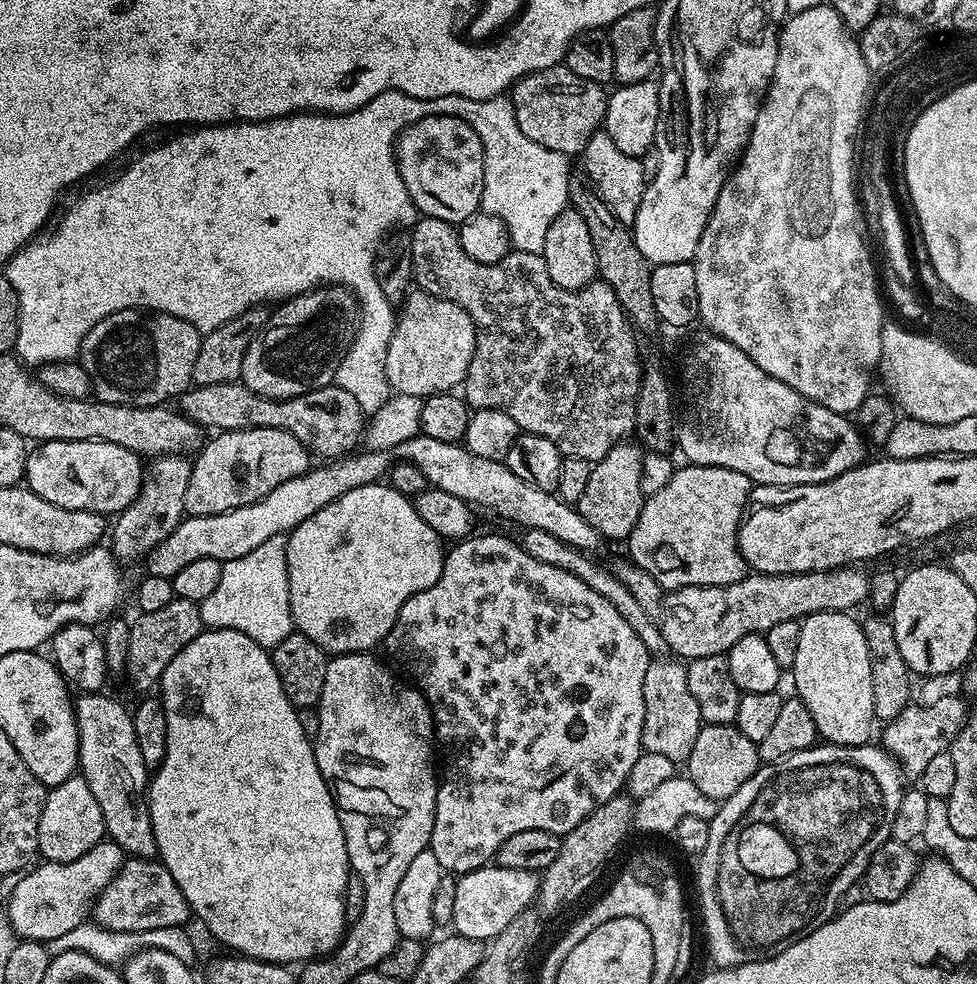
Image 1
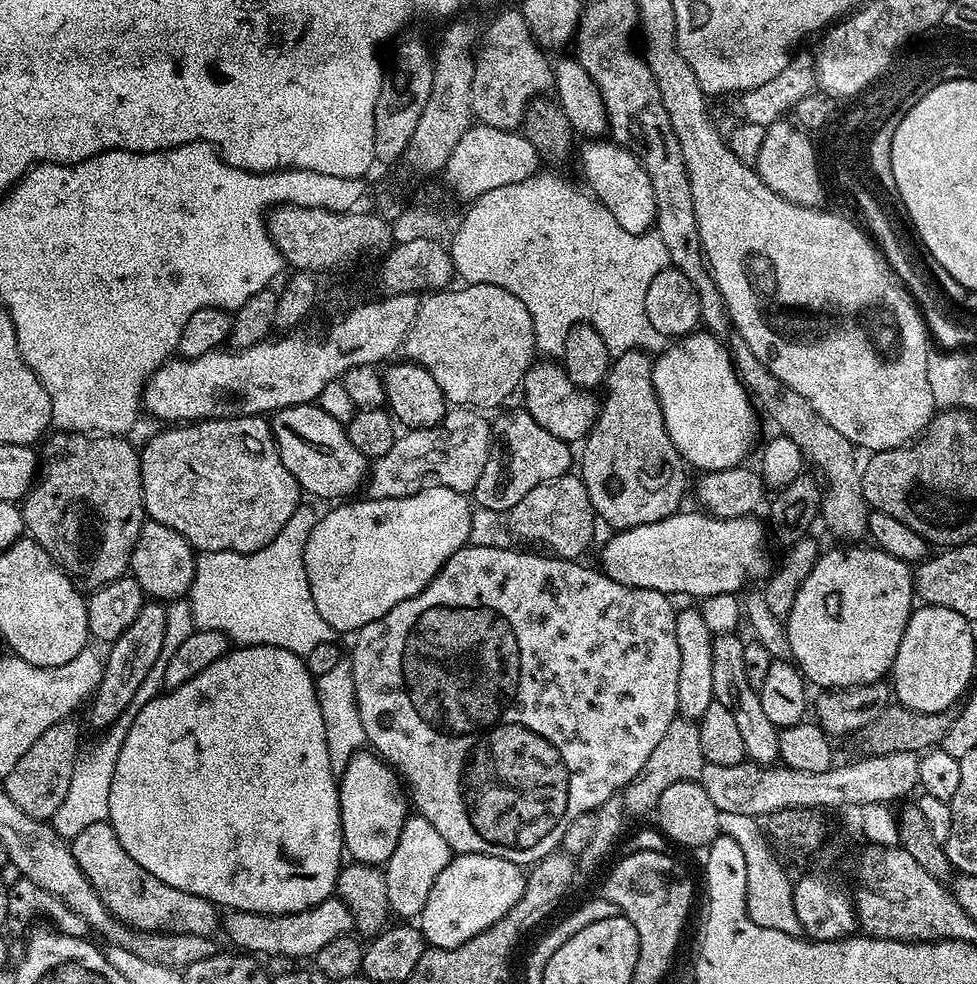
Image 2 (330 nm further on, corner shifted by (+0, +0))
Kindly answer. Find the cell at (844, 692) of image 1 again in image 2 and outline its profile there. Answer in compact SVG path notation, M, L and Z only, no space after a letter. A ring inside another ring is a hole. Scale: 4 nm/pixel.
M875 546L836 547L840 548L821 551L817 555L786 618L791 659L805 681L809 685L817 684L820 690L873 684L887 677L914 607L914 572L905 560L894 558L894 554L886 554Z

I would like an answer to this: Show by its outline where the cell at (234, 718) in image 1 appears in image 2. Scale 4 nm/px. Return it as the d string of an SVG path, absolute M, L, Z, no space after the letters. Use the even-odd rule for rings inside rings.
M236 646L222 658L210 662L210 666L190 678L190 682L146 702L146 706L142 706L142 710L138 710L138 714L132 718L126 742L122 742L122 750L118 750L118 766L114 766L114 782L110 782L110 814L107 821L114 834L118 834L122 850L126 850L126 854L130 854L130 858L134 858L142 870L150 870L154 878L162 878L166 886L198 894L221 909L277 916L298 914L329 899L336 891L336 879L342 867L340 856L344 852L340 785L338 773L331 768L316 681L308 671L307 663L290 650L282 650L278 646Z

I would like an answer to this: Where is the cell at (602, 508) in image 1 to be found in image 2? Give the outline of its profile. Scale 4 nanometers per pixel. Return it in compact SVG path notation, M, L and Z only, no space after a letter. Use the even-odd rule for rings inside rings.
M630 350L626 354L615 357L611 361L608 369L608 378L606 381L606 389L608 393L605 394L604 400L602 396L602 403L599 405L596 413L596 424L588 433L586 439L583 441L584 453L579 453L578 456L578 475L584 481L586 486L586 494L590 494L590 502L592 508L595 510L597 516L606 518L606 522L613 528L613 530L623 530L625 528L633 528L634 526L646 526L650 522L662 522L662 518L672 516L678 511L681 511L684 500L684 487L687 486L688 480L684 477L686 465L683 458L678 454L678 450L674 446L674 442L670 442L670 434L666 434L666 422L662 418L662 406L658 402L658 394L654 390L654 382L652 381L652 362L653 357L646 352L639 352L638 350Z

